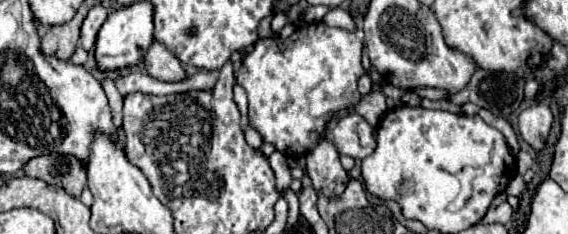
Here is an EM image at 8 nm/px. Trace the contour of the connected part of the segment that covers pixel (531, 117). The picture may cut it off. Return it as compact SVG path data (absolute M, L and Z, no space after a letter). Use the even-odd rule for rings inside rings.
M534 104L530 108L526 108L520 116L518 116L518 130L522 140L532 146L534 150L542 150L550 128L552 128L552 112L548 106L542 104Z

